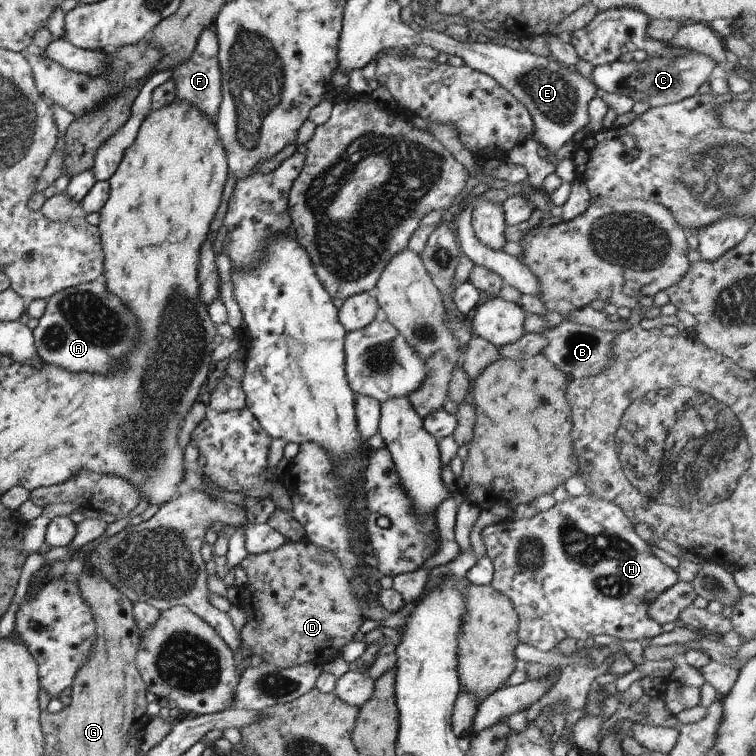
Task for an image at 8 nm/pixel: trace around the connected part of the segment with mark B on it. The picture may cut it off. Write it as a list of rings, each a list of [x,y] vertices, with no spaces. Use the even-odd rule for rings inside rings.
[[[561,321],[557,326],[545,332],[549,344],[541,354],[571,380],[592,377],[604,371],[612,362],[612,341],[621,332],[605,332],[589,325],[580,325],[571,321]]]

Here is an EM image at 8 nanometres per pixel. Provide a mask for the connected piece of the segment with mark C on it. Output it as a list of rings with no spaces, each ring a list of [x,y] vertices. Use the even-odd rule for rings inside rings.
[[[689,53],[679,56],[679,58],[671,57],[670,59],[668,57],[649,56],[649,60],[637,63],[633,60],[628,63],[613,61],[609,64],[594,66],[591,70],[591,80],[597,89],[601,89],[605,93],[625,95],[633,99],[634,102],[647,101],[651,107],[656,107],[665,103],[680,101],[697,93],[698,86],[708,81],[709,74],[715,63],[716,60],[712,60],[707,55],[701,53]]]

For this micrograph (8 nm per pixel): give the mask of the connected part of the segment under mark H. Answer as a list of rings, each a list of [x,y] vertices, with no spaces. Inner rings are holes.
[[[584,492],[576,497],[568,496],[565,502],[555,503],[532,518],[499,521],[481,529],[486,557],[492,564],[489,585],[509,597],[518,616],[519,643],[547,652],[567,636],[575,640],[587,640],[599,634],[616,636],[619,640],[654,637],[647,634],[656,623],[648,615],[648,608],[659,593],[678,580],[675,571],[651,552],[650,543],[638,538],[633,527],[618,506]]]

